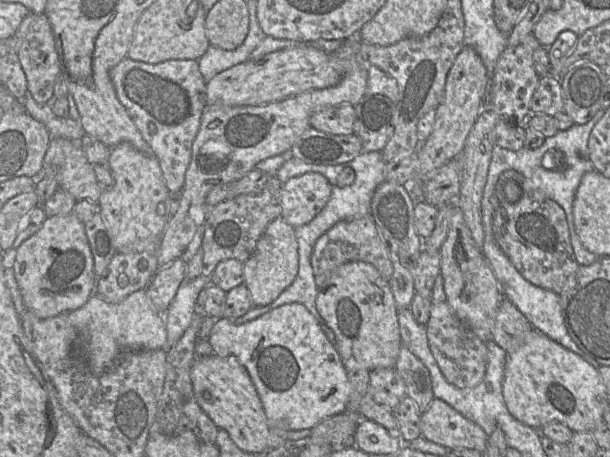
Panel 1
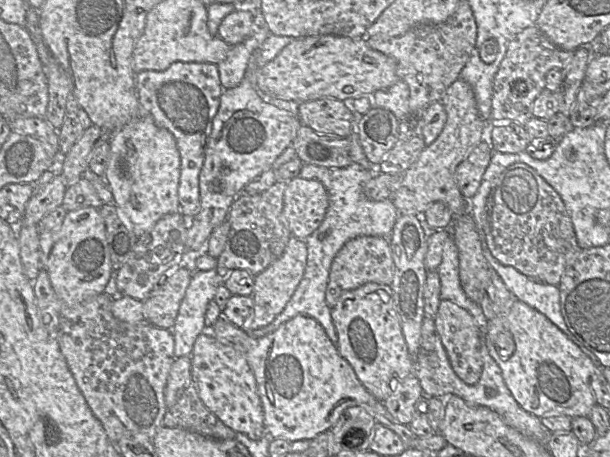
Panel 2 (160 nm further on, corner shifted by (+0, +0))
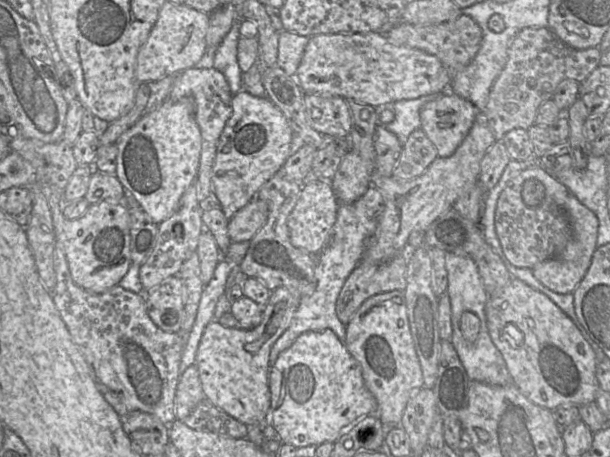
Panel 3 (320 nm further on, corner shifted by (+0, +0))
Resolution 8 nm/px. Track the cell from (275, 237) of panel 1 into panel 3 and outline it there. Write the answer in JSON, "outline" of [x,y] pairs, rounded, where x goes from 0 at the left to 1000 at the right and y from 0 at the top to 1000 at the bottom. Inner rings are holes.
{"outline":[[[456,628],[444,637],[439,663],[431,670],[430,700],[421,716],[410,722],[369,718],[357,700],[346,700],[334,720],[320,779],[320,801],[333,858],[351,888],[405,932],[439,921],[443,904],[443,770],[456,740],[472,720],[492,656],[492,643],[485,632]]]}

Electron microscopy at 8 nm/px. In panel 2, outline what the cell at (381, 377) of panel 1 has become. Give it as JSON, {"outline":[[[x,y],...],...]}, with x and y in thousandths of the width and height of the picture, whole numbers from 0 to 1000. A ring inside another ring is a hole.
{"outline":[[[674,821],[656,832],[644,847],[641,867],[626,882],[654,926],[670,932],[680,904],[680,884],[689,871],[698,869],[695,864],[687,832]]]}

